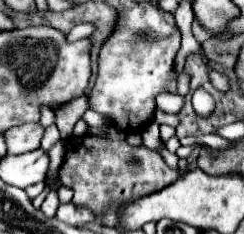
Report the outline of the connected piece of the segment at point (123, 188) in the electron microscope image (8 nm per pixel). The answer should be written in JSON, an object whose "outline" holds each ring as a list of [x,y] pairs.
{"outline":[[[110,127],[110,139],[104,141],[90,135],[70,139],[66,161],[62,163],[62,183],[74,191],[74,203],[86,205],[98,215],[106,211],[106,207],[110,207],[112,203],[120,205],[154,193],[174,183],[180,175],[182,171],[168,167],[156,151],[148,147],[130,147],[126,143],[126,135],[122,135],[116,127]]]}

